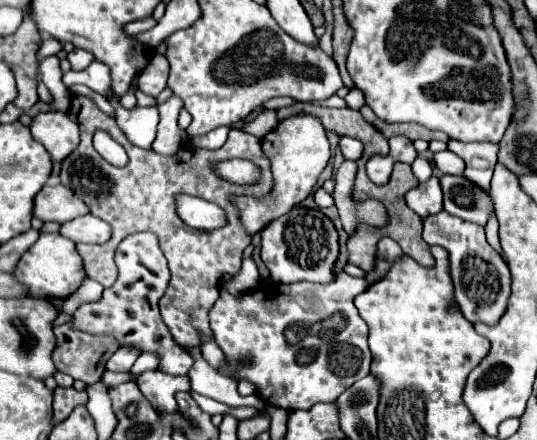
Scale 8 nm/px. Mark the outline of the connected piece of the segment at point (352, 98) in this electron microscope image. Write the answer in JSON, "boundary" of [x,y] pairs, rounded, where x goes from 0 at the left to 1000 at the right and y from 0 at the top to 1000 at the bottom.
{"boundary":[[[655,200],[655,205],[648,209],[648,218],[644,218],[644,236],[648,236],[648,245],[655,245],[655,250],[670,250],[670,245],[678,241],[678,214],[674,214],[674,205]]]}

